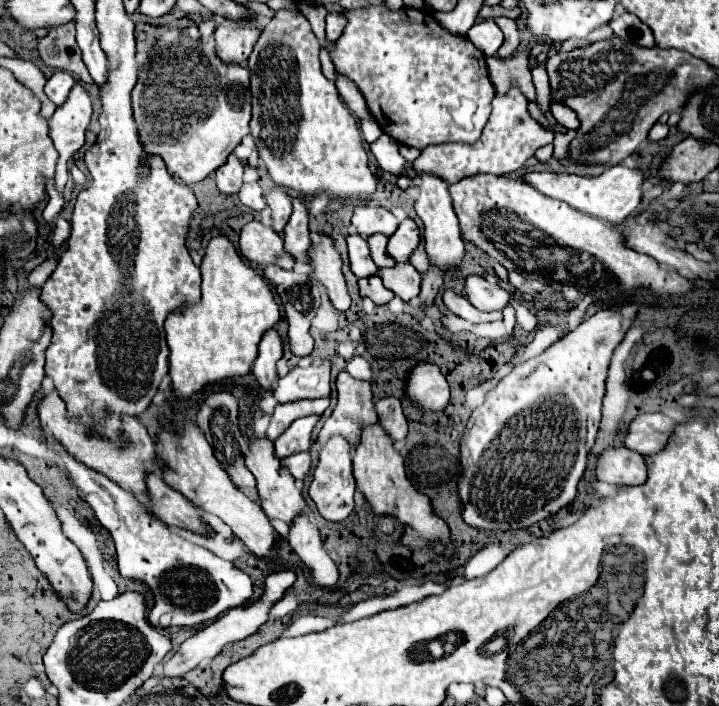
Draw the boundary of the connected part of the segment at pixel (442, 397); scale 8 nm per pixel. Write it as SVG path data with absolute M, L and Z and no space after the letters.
M421 360L407 372L405 396L419 410L437 412L449 402L449 384L437 364Z

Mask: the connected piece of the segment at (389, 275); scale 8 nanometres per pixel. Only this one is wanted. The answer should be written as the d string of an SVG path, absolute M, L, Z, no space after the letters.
M397 264L393 268L383 268L379 272L381 272L383 286L389 288L399 298L403 298L405 302L409 302L419 294L421 274L411 264Z

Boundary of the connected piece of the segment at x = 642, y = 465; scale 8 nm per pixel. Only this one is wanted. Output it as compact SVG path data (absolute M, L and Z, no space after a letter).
M629 448L605 450L599 458L597 480L619 486L641 486L647 482L647 456Z

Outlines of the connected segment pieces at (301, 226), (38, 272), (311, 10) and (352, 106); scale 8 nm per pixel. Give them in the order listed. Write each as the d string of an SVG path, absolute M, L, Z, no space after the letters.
M293 200L293 214L285 226L285 248L291 252L295 262L309 260L309 228L307 228L307 208L301 200Z
M51 258L49 262L43 262L41 266L37 266L29 276L29 288L41 288L45 284L45 280L51 276L55 264L57 264L57 258Z
M301 2L299 8L305 14L305 18L309 20L313 34L317 36L319 44L329 52L335 46L335 42L329 42L327 36L325 36L325 14L327 14L327 10L321 4L307 4L307 2Z
M337 72L335 84L337 84L337 90L339 90L339 94L343 96L345 104L349 106L349 110L351 110L359 120L374 121L371 112L367 112L367 102L363 100L363 94L357 92L357 88L355 88L355 84L351 84L351 80L345 80L345 78L339 76L339 72Z

